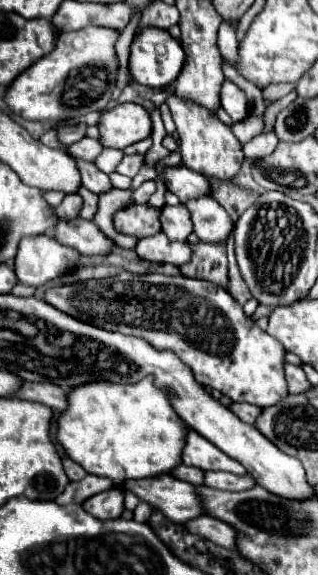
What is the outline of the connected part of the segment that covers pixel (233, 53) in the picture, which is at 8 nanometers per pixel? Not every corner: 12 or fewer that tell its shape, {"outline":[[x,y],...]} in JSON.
{"outline":[[222,23],[218,49],[224,59],[238,63],[236,23]]}

